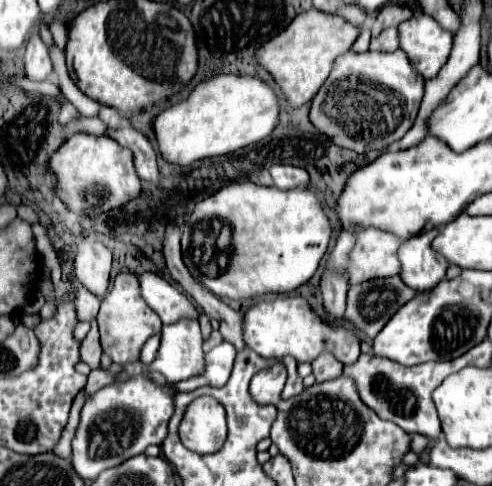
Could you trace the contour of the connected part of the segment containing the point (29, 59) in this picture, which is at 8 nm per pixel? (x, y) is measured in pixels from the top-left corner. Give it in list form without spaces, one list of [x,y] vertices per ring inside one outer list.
[[[38,32],[32,34],[30,42],[26,44],[26,56],[24,56],[24,74],[32,82],[44,82],[52,72],[52,60],[48,56],[48,50],[44,42],[40,40]]]

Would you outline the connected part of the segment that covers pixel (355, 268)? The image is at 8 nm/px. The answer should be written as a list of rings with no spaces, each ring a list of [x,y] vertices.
[[[374,226],[360,230],[348,266],[350,282],[364,282],[368,278],[388,278],[400,274],[400,244],[402,240],[388,230]]]

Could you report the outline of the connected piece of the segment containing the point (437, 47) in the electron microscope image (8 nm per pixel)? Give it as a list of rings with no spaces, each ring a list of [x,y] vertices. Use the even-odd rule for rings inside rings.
[[[416,12],[410,20],[398,26],[400,48],[408,54],[416,72],[426,80],[434,78],[444,62],[448,60],[452,48],[452,34],[444,30],[436,18],[424,12]]]

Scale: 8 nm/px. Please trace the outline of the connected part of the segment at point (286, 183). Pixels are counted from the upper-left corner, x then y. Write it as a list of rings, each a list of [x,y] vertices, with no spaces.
[[[274,164],[270,168],[274,186],[280,190],[292,190],[292,188],[304,188],[310,184],[310,176],[304,168],[296,168],[293,165]]]

